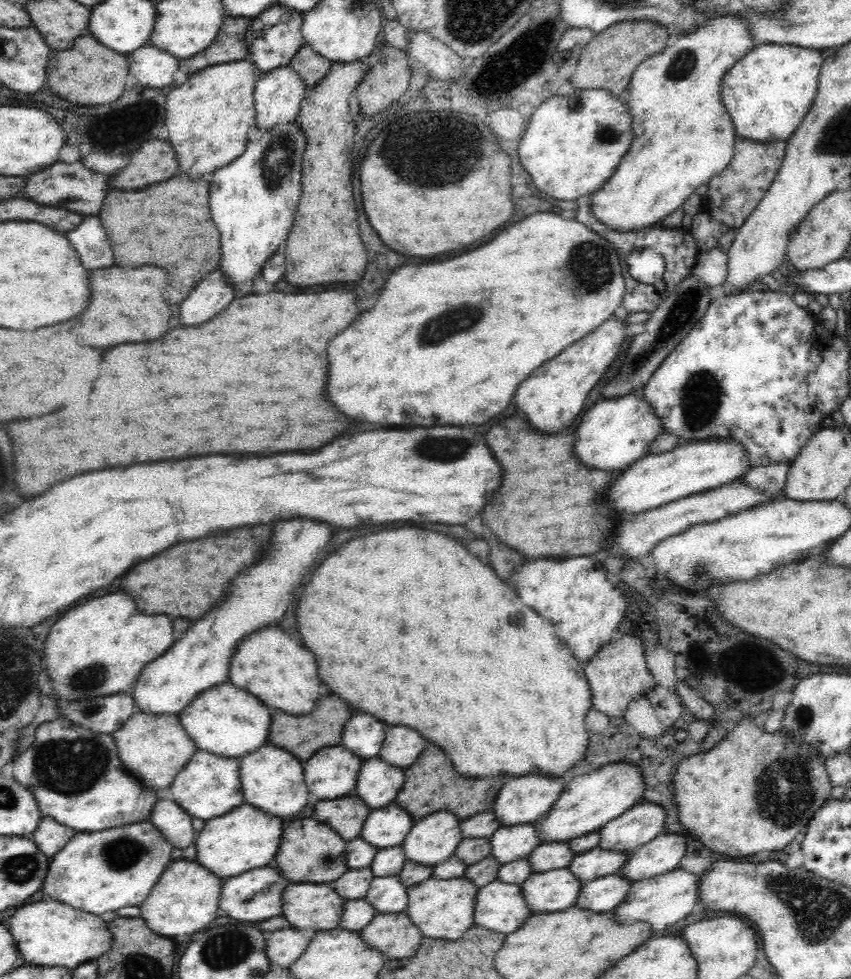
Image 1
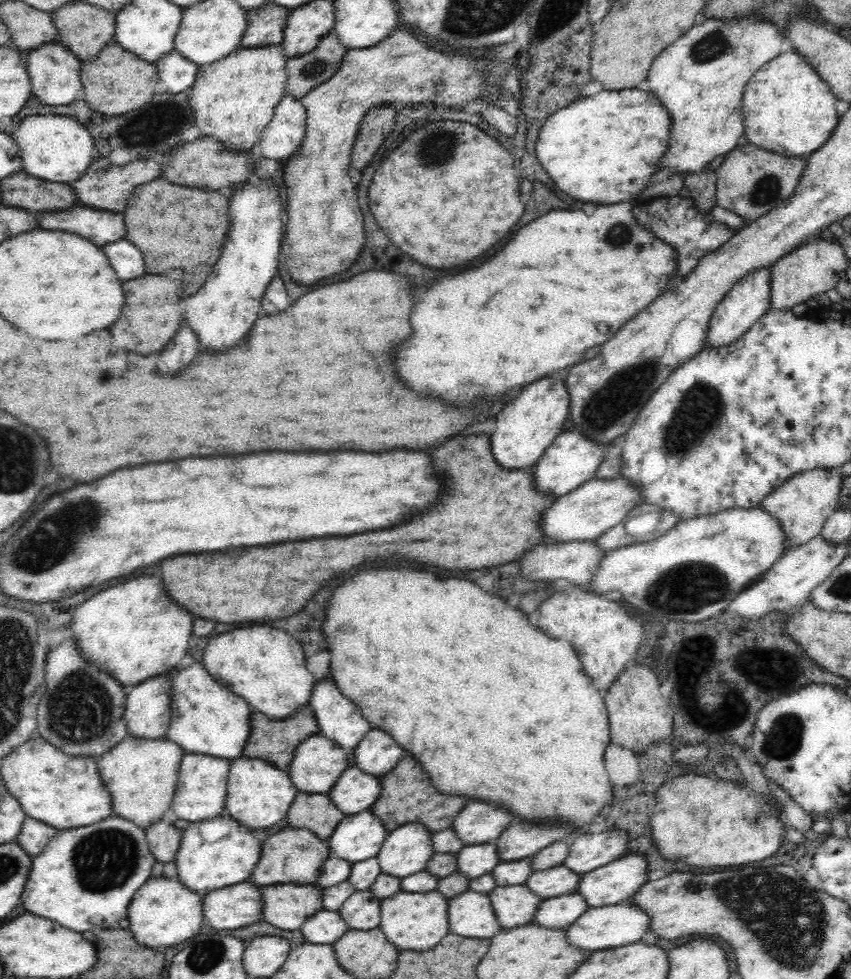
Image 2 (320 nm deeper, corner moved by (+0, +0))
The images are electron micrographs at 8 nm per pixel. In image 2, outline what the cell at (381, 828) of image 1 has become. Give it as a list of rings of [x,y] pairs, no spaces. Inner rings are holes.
[[[369,811],[354,815],[344,815],[336,824],[334,832],[328,836],[328,850],[350,864],[375,857],[388,832],[382,821]]]

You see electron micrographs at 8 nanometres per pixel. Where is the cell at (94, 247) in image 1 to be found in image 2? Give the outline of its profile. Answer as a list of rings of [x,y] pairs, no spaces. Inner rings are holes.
[[[117,240],[112,244],[105,244],[102,249],[112,268],[118,272],[120,280],[134,280],[146,274],[142,252],[132,242]]]

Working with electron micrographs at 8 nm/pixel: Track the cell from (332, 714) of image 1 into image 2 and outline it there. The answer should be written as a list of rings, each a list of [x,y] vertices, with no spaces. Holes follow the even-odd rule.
[[[308,704],[300,706],[294,714],[284,719],[274,719],[260,712],[254,712],[250,716],[250,722],[252,724],[250,724],[249,736],[241,753],[242,757],[262,760],[283,771],[289,768],[294,752],[301,741],[318,733],[314,713]]]

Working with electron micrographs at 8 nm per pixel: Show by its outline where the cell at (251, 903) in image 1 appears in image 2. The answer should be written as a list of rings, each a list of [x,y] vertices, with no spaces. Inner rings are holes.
[[[248,882],[213,890],[202,896],[203,918],[214,930],[236,930],[260,920],[260,890]]]

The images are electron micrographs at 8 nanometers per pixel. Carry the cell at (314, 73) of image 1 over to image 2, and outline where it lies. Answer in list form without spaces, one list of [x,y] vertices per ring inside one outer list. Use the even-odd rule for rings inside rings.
[[[333,30],[314,50],[288,59],[286,94],[301,101],[313,88],[324,84],[339,71],[347,50]]]

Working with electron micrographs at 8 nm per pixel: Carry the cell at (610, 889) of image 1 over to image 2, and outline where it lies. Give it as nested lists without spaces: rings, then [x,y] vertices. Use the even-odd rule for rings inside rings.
[[[578,893],[541,900],[530,923],[548,929],[565,929],[588,910],[586,901]]]

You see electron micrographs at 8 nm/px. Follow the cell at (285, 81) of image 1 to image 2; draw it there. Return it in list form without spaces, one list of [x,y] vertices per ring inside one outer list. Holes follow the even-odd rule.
[[[284,95],[260,137],[262,157],[276,161],[284,168],[287,160],[303,143],[306,125],[304,105],[298,99]]]

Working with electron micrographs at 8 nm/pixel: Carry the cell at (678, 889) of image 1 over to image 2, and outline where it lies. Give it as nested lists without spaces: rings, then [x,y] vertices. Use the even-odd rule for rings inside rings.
[[[626,902],[607,907],[589,908],[576,918],[576,922],[564,929],[566,941],[570,945],[576,947],[576,949],[584,949],[584,951],[590,952],[634,944],[646,932],[648,932],[648,915],[640,909],[636,909],[636,905]]]

